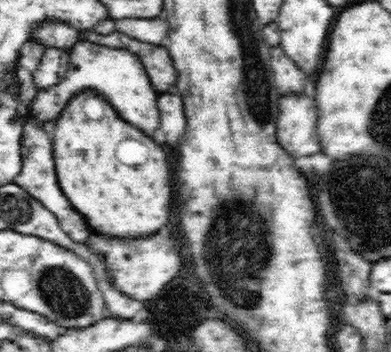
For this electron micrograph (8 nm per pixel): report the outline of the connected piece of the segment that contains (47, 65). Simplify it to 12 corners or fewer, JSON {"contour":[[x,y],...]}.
{"contour":[[49,47],[32,74],[37,88],[60,83],[69,52]]}

